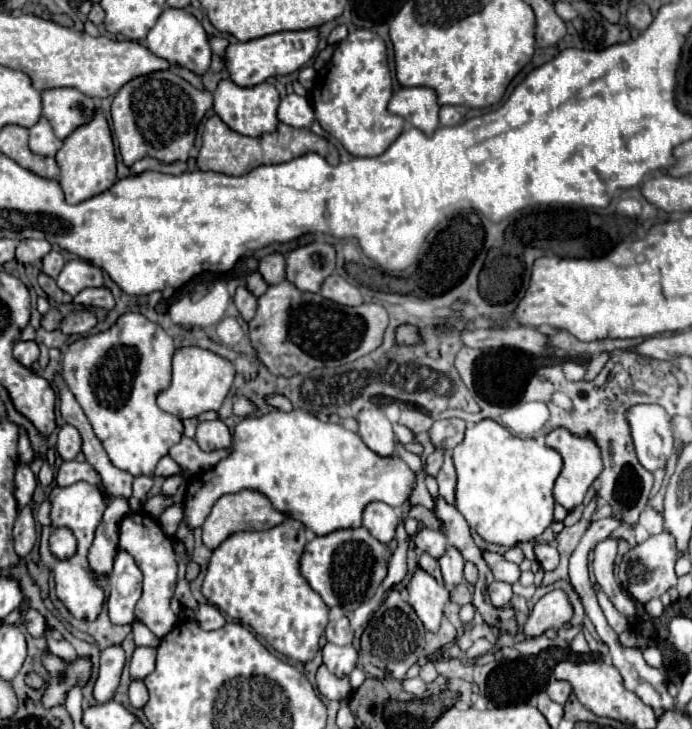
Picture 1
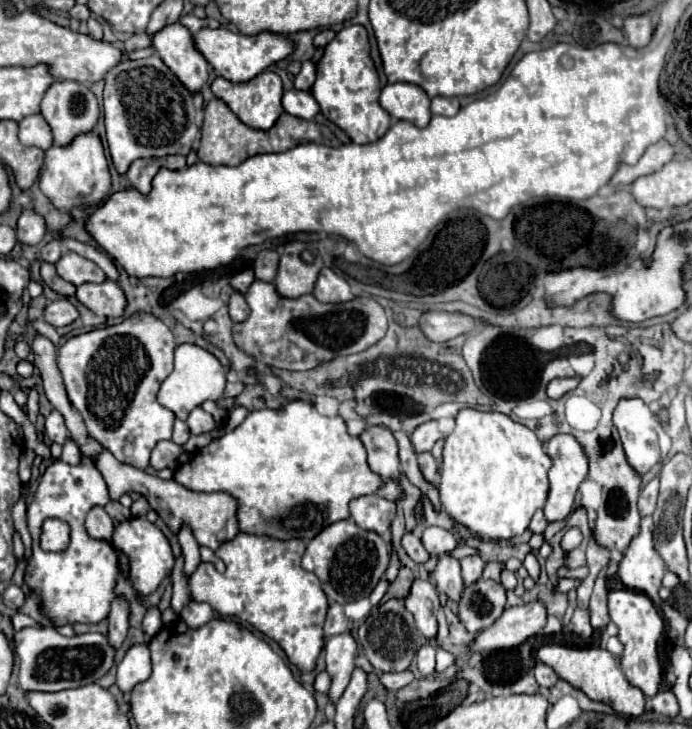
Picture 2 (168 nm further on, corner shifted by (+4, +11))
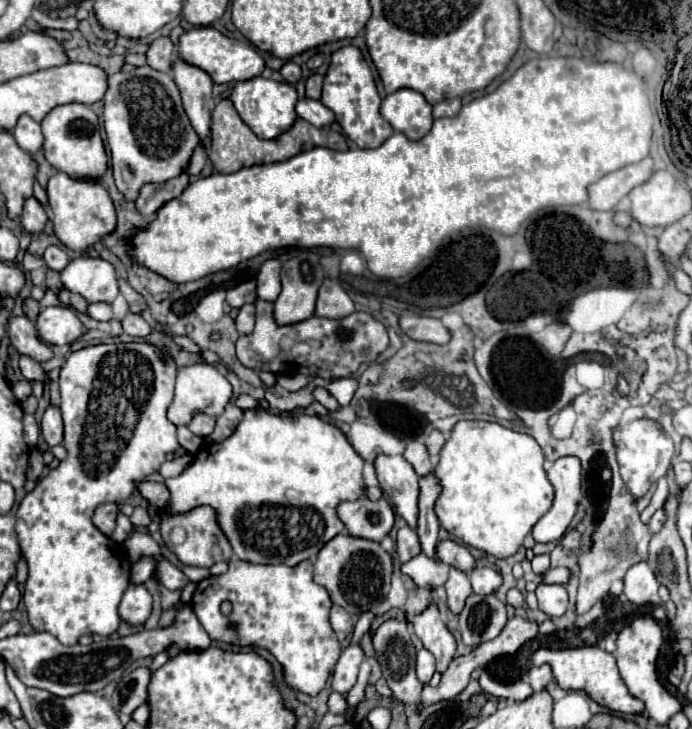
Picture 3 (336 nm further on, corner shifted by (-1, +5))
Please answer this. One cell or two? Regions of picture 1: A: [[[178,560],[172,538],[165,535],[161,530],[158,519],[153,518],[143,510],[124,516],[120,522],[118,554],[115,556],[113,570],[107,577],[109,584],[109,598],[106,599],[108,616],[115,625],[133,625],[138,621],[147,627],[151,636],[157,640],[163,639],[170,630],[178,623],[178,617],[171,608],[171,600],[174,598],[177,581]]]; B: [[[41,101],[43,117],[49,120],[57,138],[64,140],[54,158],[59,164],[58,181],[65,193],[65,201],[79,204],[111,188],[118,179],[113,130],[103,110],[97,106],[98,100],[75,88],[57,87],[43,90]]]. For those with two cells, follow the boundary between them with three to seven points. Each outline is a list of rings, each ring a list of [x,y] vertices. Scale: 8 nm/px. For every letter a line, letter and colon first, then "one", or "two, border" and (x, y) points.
A: two, border (118, 550), (125, 551), (141, 572), (141, 592), (133, 608), (136, 620)
B: two, border (96, 105), (90, 118), (73, 129), (64, 139)

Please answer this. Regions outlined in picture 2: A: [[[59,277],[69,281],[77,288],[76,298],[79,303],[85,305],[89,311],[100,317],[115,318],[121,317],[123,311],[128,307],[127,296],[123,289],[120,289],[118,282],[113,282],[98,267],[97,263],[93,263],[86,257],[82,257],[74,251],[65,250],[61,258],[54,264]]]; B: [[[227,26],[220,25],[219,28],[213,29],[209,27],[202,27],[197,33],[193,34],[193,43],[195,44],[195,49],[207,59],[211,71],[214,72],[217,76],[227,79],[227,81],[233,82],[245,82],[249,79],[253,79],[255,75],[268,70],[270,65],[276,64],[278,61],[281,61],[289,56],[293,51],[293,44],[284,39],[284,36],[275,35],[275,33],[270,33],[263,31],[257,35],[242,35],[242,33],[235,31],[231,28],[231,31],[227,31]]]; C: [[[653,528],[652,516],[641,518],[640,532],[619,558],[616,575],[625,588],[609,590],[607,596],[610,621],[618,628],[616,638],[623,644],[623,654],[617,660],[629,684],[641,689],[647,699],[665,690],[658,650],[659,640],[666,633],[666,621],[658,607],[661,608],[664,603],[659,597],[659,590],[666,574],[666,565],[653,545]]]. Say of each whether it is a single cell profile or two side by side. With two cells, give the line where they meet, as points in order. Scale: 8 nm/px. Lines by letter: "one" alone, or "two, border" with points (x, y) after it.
A: two, border (107, 279), (98, 283), (83, 282), (77, 287)
B: one
C: two, border (625, 588), (644, 593), (657, 608)

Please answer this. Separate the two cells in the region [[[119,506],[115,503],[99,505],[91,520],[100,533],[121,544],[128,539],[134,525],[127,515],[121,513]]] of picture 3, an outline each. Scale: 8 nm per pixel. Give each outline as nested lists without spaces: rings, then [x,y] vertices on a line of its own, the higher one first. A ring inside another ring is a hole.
[[[106,503],[99,505],[92,516],[92,524],[96,526],[96,529],[106,535],[106,537],[112,538],[114,533],[114,527],[116,527],[117,511],[119,510],[119,504]]]
[[[120,510],[117,511],[116,515],[116,527],[114,527],[115,530],[112,534],[112,539],[116,541],[116,543],[121,544],[128,539],[128,535],[130,535],[130,531],[134,525],[132,525],[130,518],[122,514]]]

